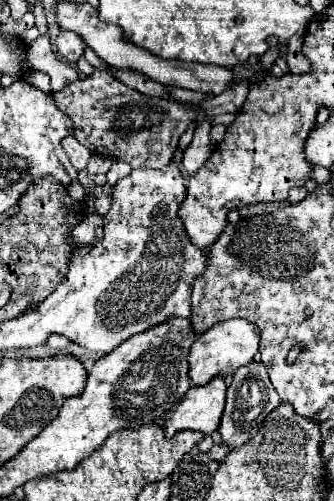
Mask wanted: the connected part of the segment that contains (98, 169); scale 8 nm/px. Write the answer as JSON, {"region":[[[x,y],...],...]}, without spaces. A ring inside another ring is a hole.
{"region":[[[93,155],[91,159],[89,159],[89,165],[87,165],[87,171],[89,171],[89,175],[97,175],[97,173],[107,173],[109,169],[111,169],[111,159],[103,159],[103,157],[97,157],[97,155]]]}

